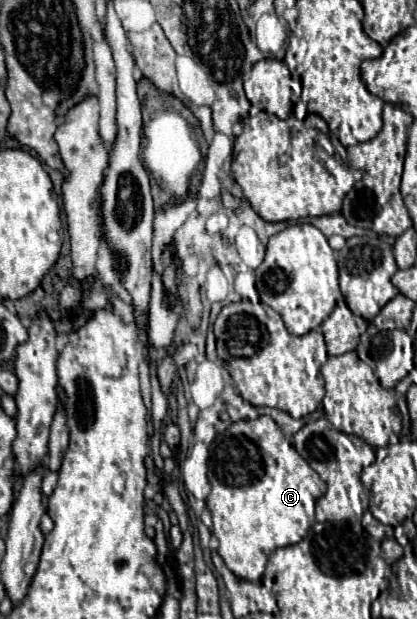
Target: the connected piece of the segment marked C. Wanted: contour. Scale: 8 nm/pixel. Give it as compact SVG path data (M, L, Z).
M266 415L254 421L232 423L224 433L220 433L212 441L208 459L208 481L212 485L212 493L208 495L206 505L214 521L212 533L220 541L218 553L226 561L228 569L232 573L238 573L238 577L246 581L258 581L262 577L272 551L302 541L302 537L314 525L316 499L326 493L326 483L298 455L298 451L282 435L276 421Z

